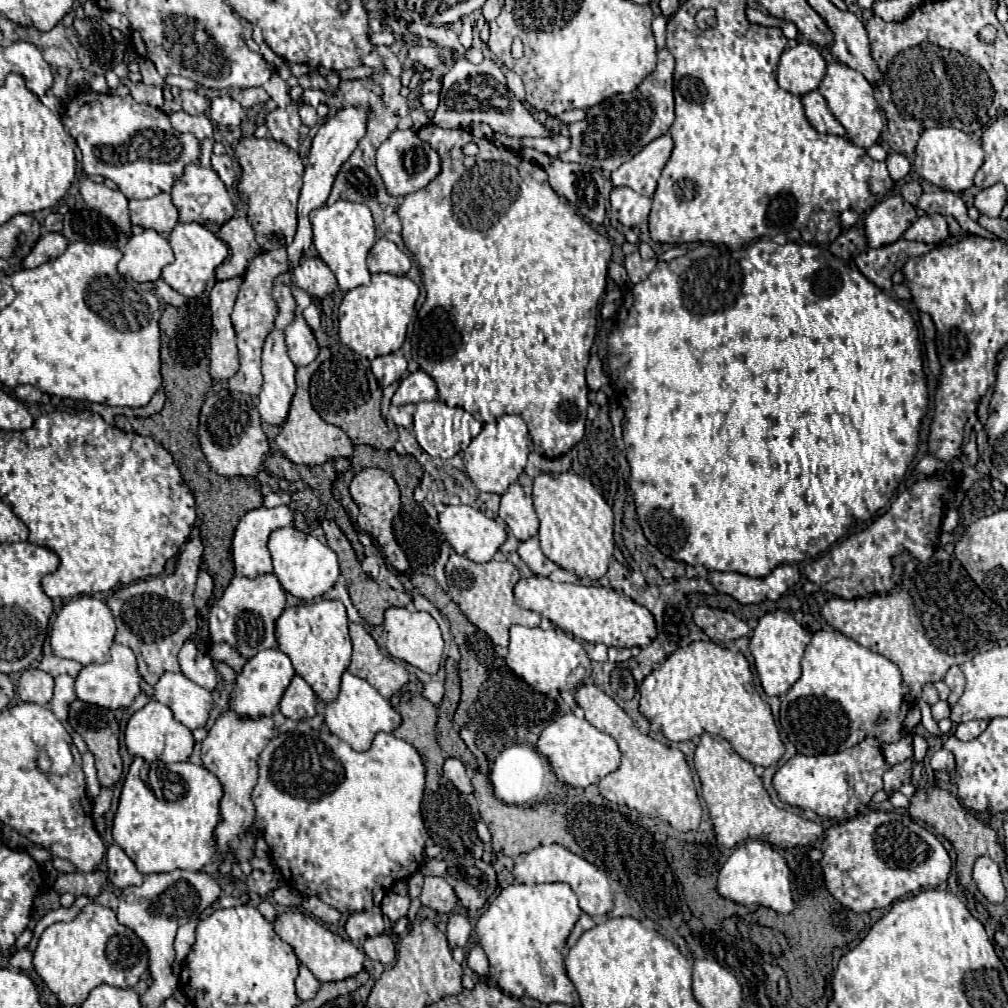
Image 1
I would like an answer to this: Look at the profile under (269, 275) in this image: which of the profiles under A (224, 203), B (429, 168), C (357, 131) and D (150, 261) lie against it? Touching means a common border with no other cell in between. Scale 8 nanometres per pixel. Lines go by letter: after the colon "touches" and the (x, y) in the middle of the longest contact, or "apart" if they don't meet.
A: apart
B: apart
C: touches (288, 257)
D: apart

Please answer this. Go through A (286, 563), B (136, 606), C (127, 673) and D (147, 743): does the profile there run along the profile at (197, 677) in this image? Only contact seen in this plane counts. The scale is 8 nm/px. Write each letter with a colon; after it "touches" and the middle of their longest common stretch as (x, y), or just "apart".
A: apart
B: touches (178, 653)
C: apart
D: apart

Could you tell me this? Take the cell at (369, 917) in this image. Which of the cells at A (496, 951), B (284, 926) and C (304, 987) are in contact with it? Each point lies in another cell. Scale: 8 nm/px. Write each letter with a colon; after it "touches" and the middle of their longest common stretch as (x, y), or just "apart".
A: apart
B: touches (348, 938)
C: apart

